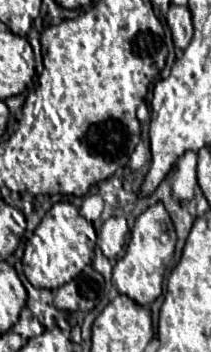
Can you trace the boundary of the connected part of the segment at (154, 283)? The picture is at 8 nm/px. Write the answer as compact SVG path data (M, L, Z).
M155 203L145 213L141 213L133 225L127 253L113 267L113 283L115 283L117 291L121 295L133 299L137 305L143 305L143 307L151 305L163 291L161 289L163 275L165 275L169 259L175 251L175 241L177 241L177 235L175 235L173 223L161 203Z

